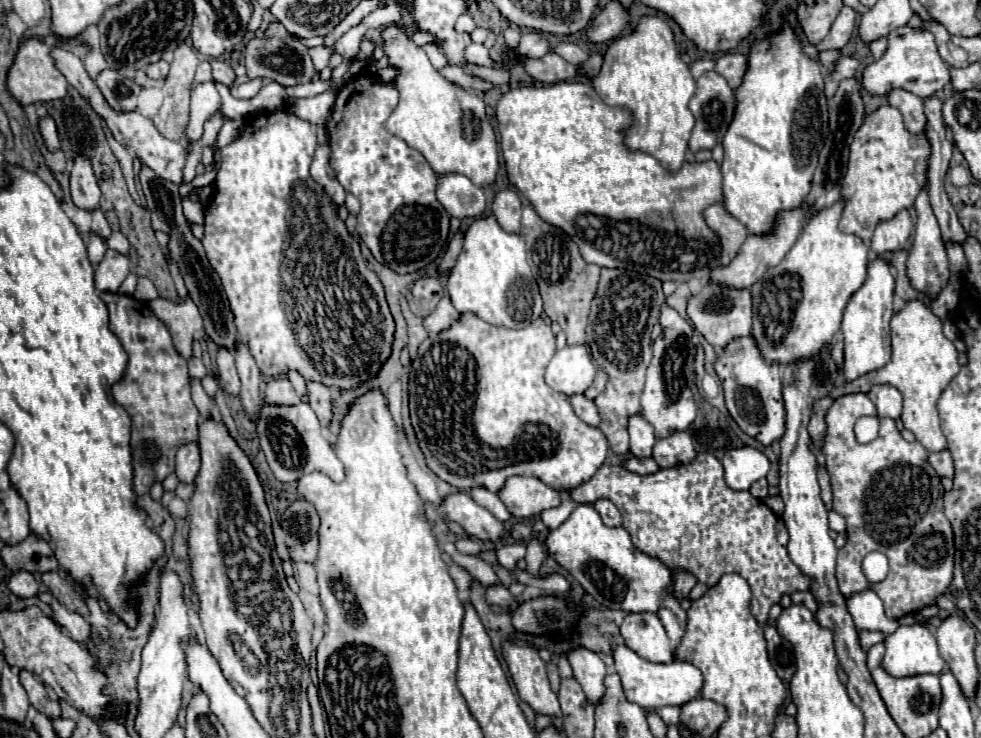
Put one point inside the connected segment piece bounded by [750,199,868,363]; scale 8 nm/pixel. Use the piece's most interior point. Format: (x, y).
(798, 305)

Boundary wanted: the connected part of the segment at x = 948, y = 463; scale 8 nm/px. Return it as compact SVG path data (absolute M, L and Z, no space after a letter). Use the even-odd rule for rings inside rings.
M948 449L938 451L938 453L930 453L928 461L936 469L938 475L942 475L942 477L952 477L954 475L954 465L952 465L952 457L950 457Z

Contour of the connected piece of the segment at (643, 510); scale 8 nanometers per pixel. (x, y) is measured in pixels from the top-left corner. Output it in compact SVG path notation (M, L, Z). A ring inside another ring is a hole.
M698 453L694 459L692 459L692 463L686 463L686 465L676 465L676 467L670 467L670 469L658 469L656 473L650 473L650 475L636 475L636 473L630 473L628 469L624 469L624 467L614 467L614 465L602 465L598 471L596 471L596 475L590 479L590 481L586 481L584 485L580 485L580 489L574 489L572 493L572 499L576 501L576 503L594 503L594 501L598 501L598 499L610 499L616 507L618 507L618 511L622 513L622 517L624 517L624 529L630 533L630 537L632 537L632 541L634 541L634 545L640 549L640 551L644 551L644 553L648 553L648 555L652 555L652 557L660 557L660 561L664 561L668 567L676 567L676 565L680 565L682 569L688 569L688 571L692 571L696 577L698 577L698 581L702 581L702 583L706 583L708 587L712 587L712 585L716 585L718 583L718 579L724 575L724 573L738 573L740 577L744 577L746 581L748 581L748 585L750 585L750 589L752 589L752 601L750 601L750 611L752 611L752 615L756 617L756 621L760 623L760 625L764 625L766 623L766 619L768 619L768 611L770 611L770 607L774 605L774 603L778 603L780 601L780 597L782 595L786 595L786 593L794 593L794 591L808 591L810 587L812 587L812 579L808 579L794 563L792 563L792 559L788 557L788 551L786 551L786 531L784 531L784 525L782 525L782 531L780 533L776 533L778 531L778 517L764 505L764 501L760 501L760 499L756 499L756 497L752 497L750 495L750 491L734 491L734 489L730 489L726 483L724 483L724 471L722 471L722 463L714 457L714 455L710 455L710 453Z

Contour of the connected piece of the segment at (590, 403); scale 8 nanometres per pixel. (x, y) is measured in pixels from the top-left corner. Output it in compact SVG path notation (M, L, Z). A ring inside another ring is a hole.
M580 393L580 395L570 397L570 401L572 401L572 407L574 407L576 415L578 415L584 423L588 423L588 425L592 425L592 427L598 427L598 425L600 425L600 411L598 411L594 399L588 399L588 397L584 397L584 395Z

